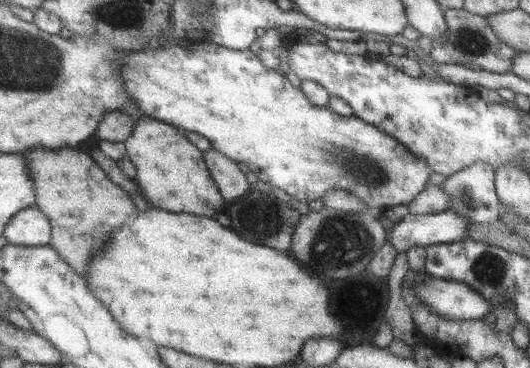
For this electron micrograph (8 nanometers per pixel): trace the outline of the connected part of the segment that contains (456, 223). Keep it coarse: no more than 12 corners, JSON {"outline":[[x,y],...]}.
{"outline":[[452,209],[407,215],[386,233],[398,252],[461,241],[470,219]]}

